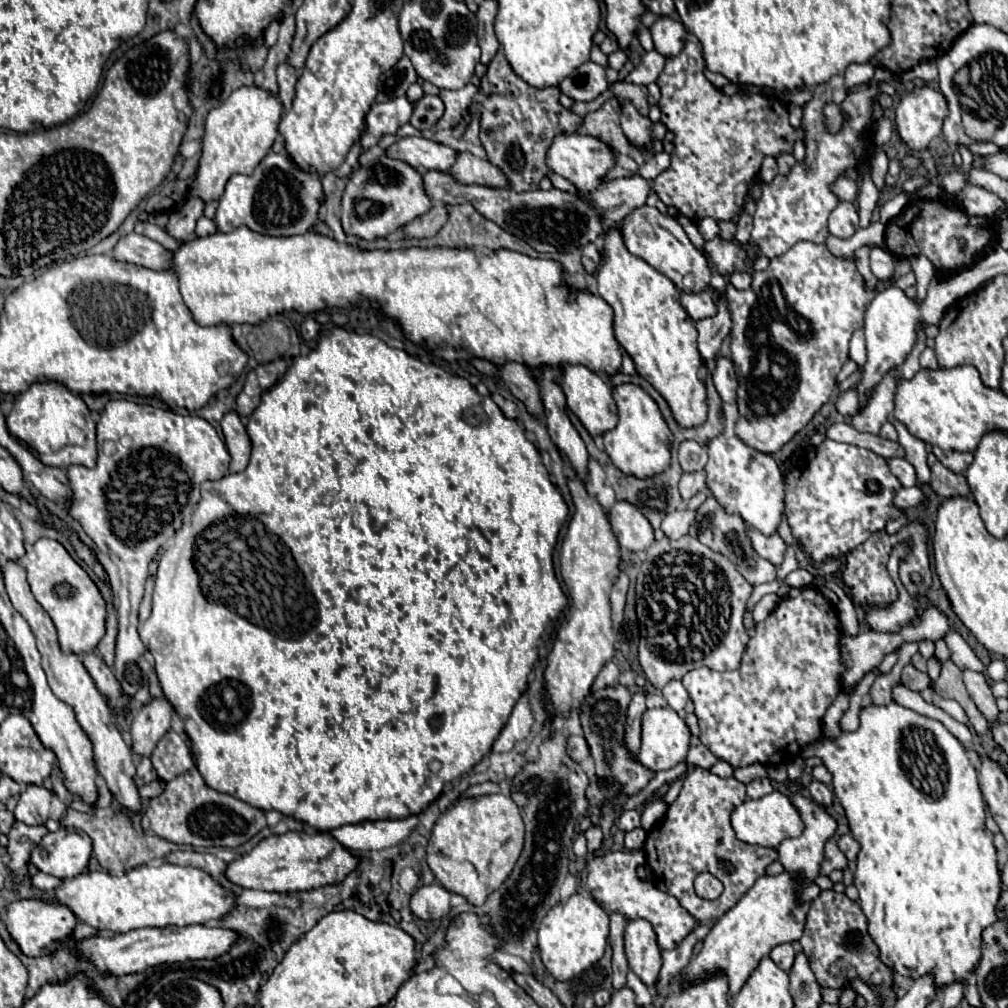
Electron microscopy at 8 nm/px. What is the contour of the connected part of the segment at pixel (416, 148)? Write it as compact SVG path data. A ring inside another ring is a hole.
M405 137L397 139L391 147L387 147L387 157L399 159L419 171L423 169L437 169L437 171L449 171L449 167L455 161L455 151L439 145L435 141L429 141L425 137Z

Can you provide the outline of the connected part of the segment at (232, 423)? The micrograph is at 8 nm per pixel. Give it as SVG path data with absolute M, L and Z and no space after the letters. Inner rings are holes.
M229 411L223 415L221 429L225 435L227 451L231 455L231 473L239 473L247 467L249 455L251 455L251 439L247 435L247 429L239 417L237 411Z

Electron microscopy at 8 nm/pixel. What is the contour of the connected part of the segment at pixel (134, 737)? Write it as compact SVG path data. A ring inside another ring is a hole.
M153 699L141 707L131 725L131 751L139 757L149 757L157 747L157 741L169 731L171 705L163 699Z

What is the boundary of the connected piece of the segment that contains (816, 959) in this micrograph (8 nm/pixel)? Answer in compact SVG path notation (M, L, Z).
M823 891L811 903L807 923L805 923L805 933L803 933L799 943L801 943L803 951L805 951L805 955L809 957L811 969L813 969L815 979L817 979L817 983L821 987L835 987L835 989L839 987L839 989L843 989L843 987L847 987L847 981L853 979L853 977L863 979L867 985L885 985L885 987L891 985L891 981L893 981L893 971L879 961L879 949L875 947L873 939L867 933L867 919L865 919L859 903L847 899L845 893Z

